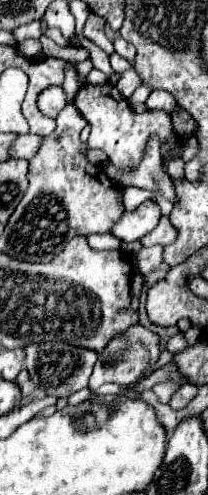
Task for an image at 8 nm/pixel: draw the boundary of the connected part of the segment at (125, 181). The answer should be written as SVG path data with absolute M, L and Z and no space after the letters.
M151 135L147 141L147 149L145 155L139 163L139 167L135 169L115 169L115 167L107 167L107 175L119 185L119 187L141 187L141 189L149 189L153 193L161 191L165 197L169 197L173 203L177 203L175 199L175 191L173 191L173 183L171 177L165 173L163 165L161 165L161 155L159 155L159 137Z

